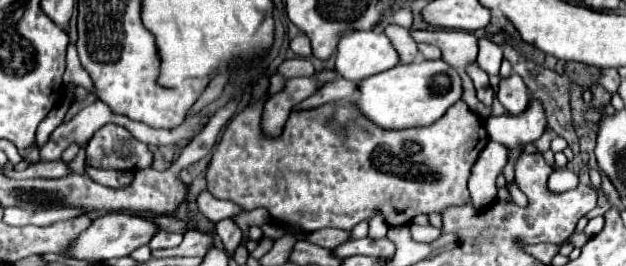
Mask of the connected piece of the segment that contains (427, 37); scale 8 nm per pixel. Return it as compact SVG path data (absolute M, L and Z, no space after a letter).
M416 29L410 31L416 43L430 43L442 51L442 59L454 69L464 69L478 55L478 39L468 31L446 29Z

